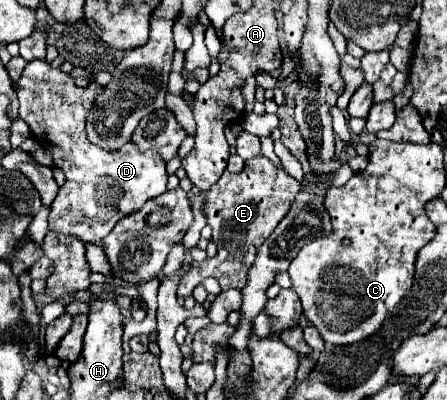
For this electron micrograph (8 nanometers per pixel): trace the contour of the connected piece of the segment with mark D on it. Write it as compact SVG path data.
M46 60L26 64L22 78L16 84L20 118L30 126L34 138L38 138L38 142L52 152L54 166L66 176L66 182L60 186L58 196L50 206L50 230L76 236L84 244L98 244L100 238L108 234L104 228L100 228L106 224L100 220L100 204L116 208L120 212L118 218L138 212L148 200L166 192L168 180L166 164L152 150L142 154L134 142L128 142L116 152L106 152L88 142L84 130L86 114L100 92L100 84L90 84L86 88L76 86L70 74L64 74L60 68L52 68Z

